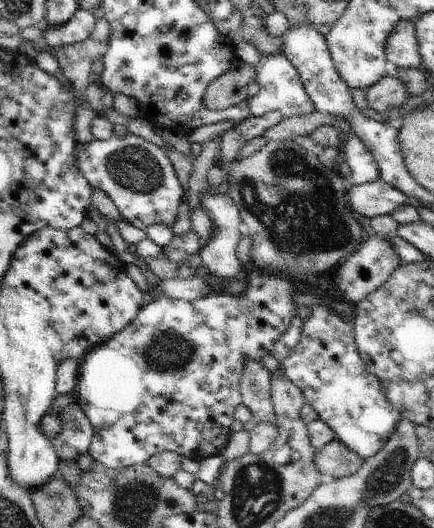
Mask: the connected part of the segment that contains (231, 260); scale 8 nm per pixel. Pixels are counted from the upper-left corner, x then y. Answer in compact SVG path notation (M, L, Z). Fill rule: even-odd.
M209 190L206 194L202 194L199 205L208 212L208 216L210 216L210 220L212 220L212 225L214 226L210 242L206 244L206 248L200 251L203 260L202 273L214 274L214 276L217 276L226 284L226 282L232 281L237 276L236 274L240 272L241 263L236 257L236 246L238 246L244 230L241 224L242 219L240 218L238 206L234 204L234 200L232 200L229 193L212 193Z

